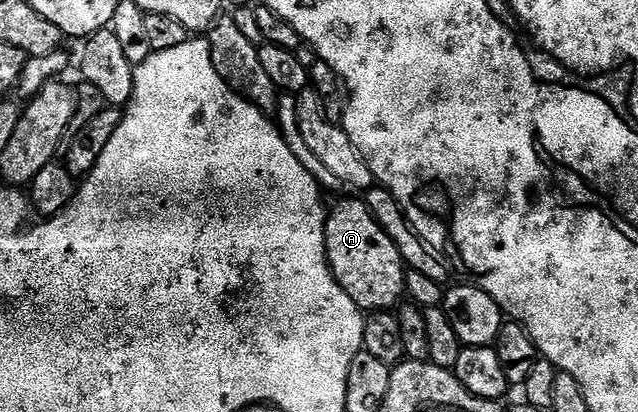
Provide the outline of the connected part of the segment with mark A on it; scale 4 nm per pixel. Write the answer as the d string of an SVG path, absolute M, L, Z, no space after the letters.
M346 199L329 212L326 221L326 262L340 289L352 297L363 312L389 311L403 302L407 266L395 236L361 199Z

